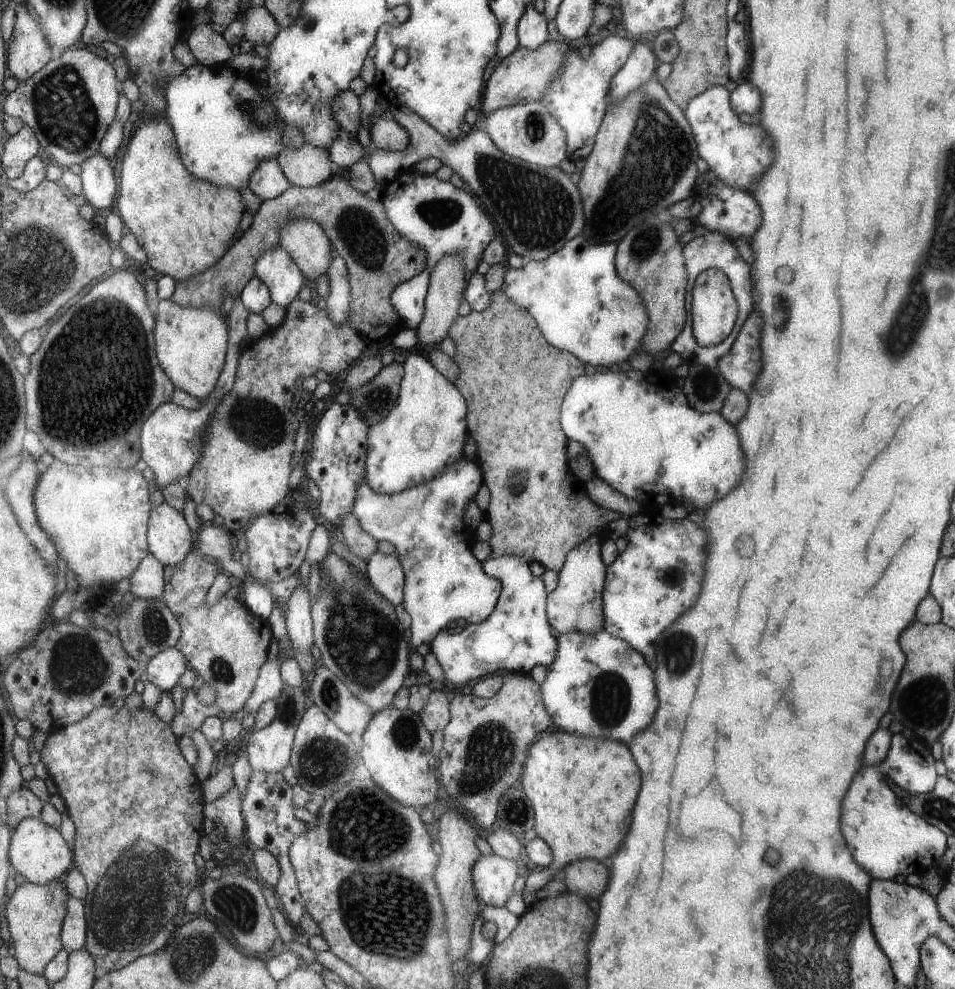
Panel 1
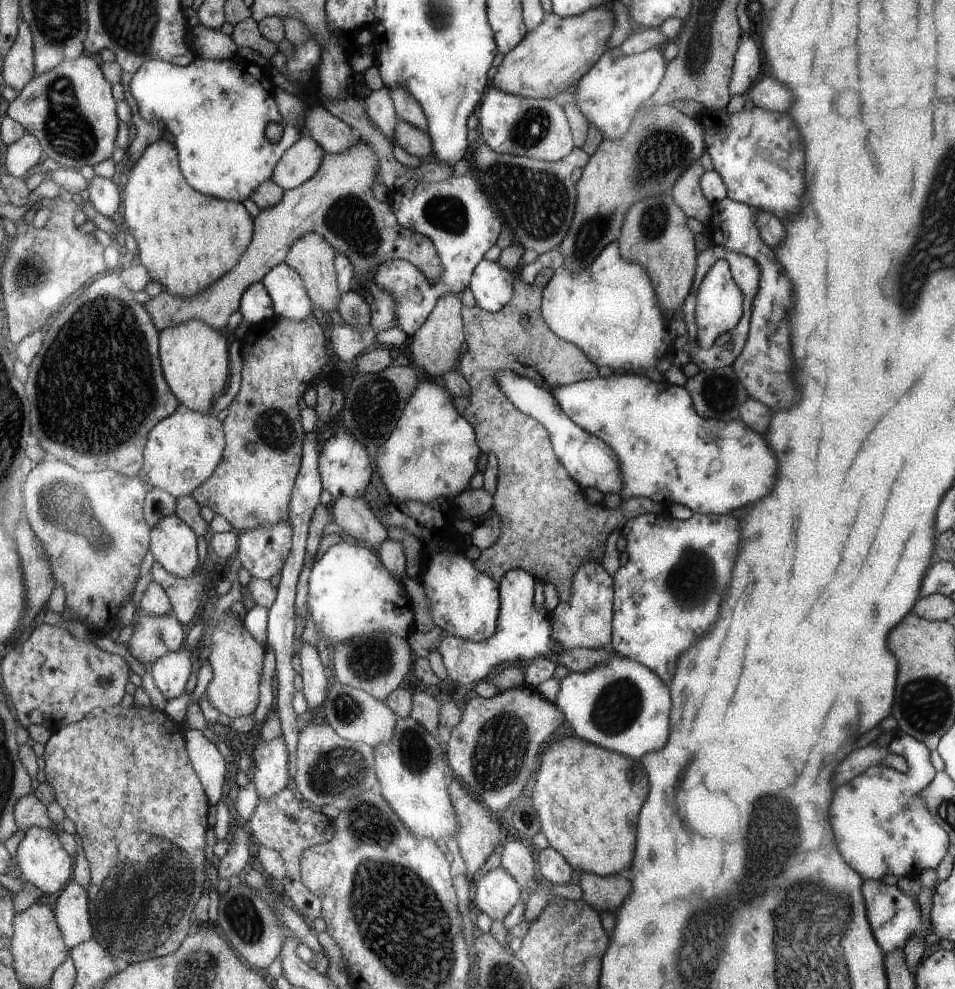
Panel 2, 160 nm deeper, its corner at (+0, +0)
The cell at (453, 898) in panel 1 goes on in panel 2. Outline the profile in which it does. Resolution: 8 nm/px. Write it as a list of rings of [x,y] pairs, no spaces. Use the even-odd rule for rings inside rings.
[[[451,777],[448,786],[448,795],[451,797],[453,808],[456,810],[456,821],[458,822],[454,838],[460,850],[461,858],[466,865],[465,875],[472,889],[473,879],[475,878],[473,876],[477,874],[477,868],[493,852],[493,848],[495,848],[495,845],[499,842],[499,838],[501,838],[499,836],[499,826],[489,818],[487,810],[475,798],[471,798],[467,794],[467,790],[465,790],[461,780]]]

